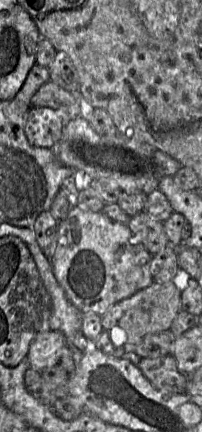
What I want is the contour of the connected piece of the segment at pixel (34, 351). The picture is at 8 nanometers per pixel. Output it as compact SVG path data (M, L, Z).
M41 331L29 347L27 360L31 369L42 372L58 364L67 339L59 331Z

